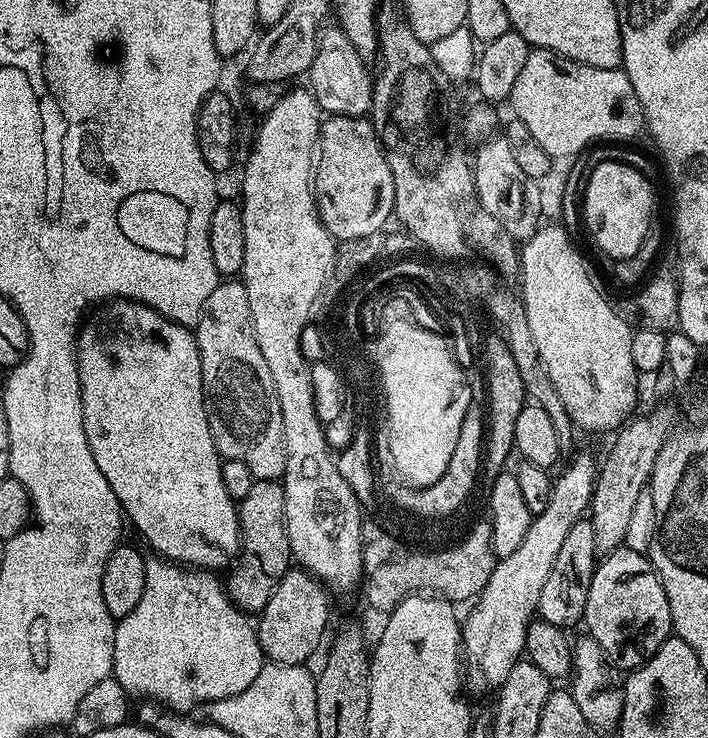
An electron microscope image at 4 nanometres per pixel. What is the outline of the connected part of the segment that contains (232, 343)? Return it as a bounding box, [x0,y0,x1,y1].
[194,278,286,480]

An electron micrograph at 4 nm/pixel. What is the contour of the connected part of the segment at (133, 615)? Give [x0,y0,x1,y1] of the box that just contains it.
[112,558,266,714]

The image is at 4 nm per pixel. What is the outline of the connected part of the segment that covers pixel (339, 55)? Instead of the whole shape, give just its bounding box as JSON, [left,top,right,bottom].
[306,26,373,116]

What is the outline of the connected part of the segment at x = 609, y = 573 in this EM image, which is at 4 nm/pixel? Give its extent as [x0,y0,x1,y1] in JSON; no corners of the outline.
[582,546,673,670]

